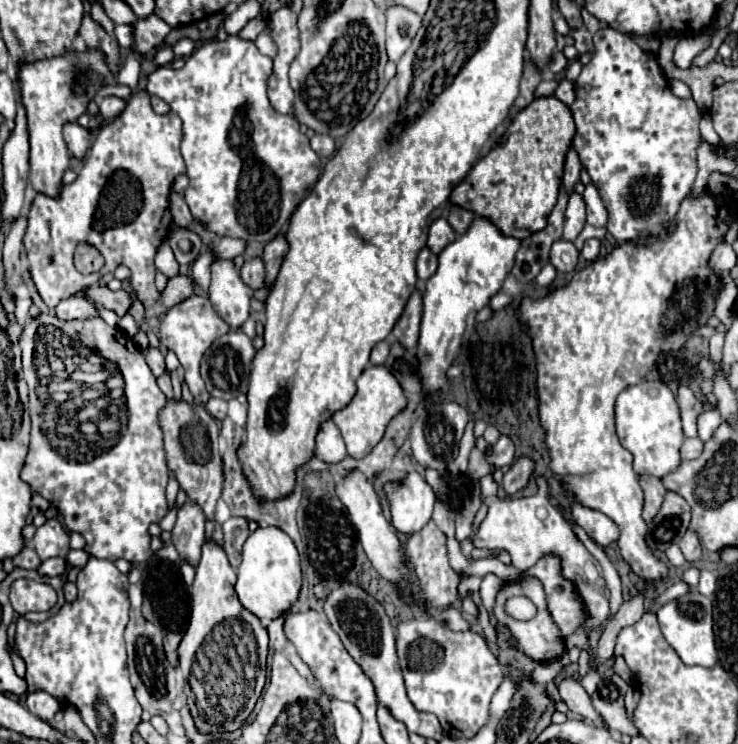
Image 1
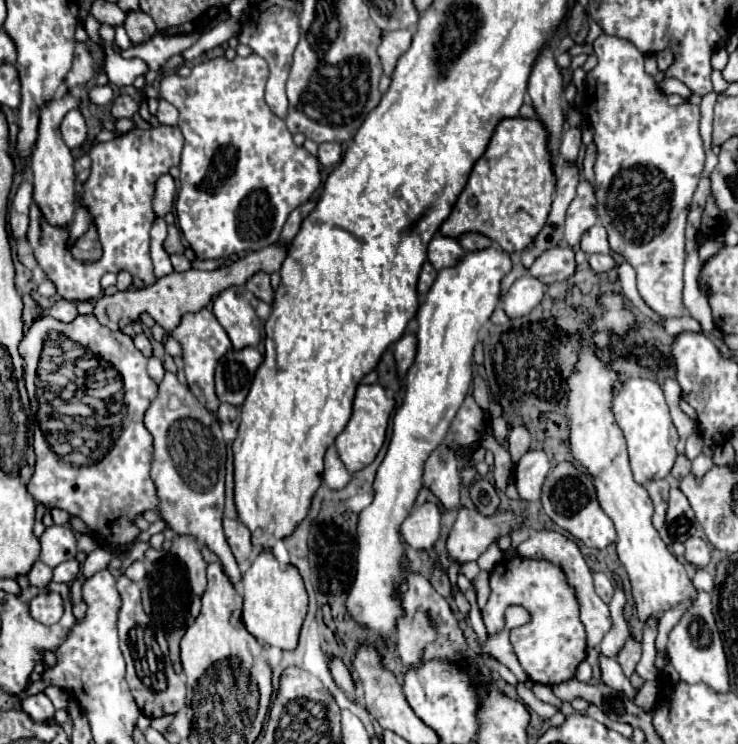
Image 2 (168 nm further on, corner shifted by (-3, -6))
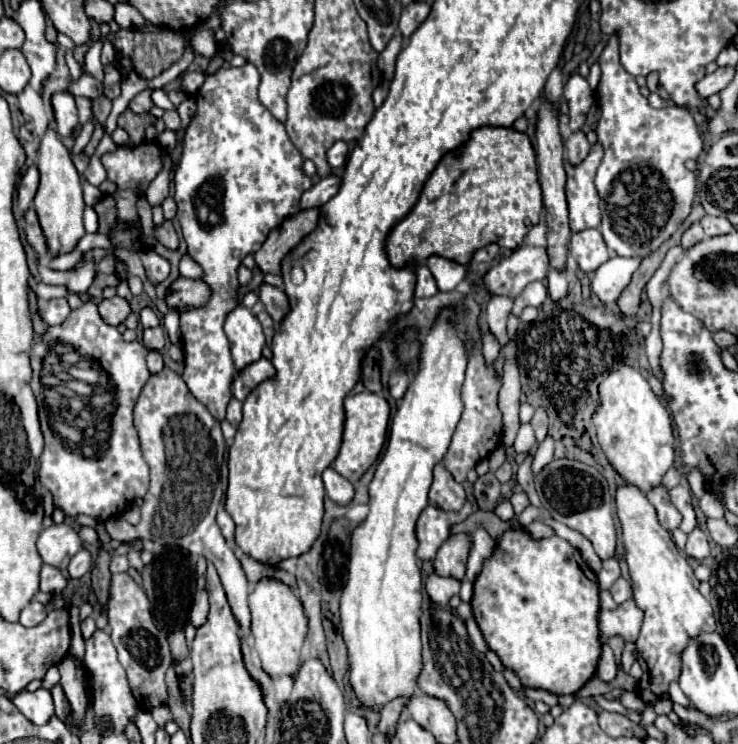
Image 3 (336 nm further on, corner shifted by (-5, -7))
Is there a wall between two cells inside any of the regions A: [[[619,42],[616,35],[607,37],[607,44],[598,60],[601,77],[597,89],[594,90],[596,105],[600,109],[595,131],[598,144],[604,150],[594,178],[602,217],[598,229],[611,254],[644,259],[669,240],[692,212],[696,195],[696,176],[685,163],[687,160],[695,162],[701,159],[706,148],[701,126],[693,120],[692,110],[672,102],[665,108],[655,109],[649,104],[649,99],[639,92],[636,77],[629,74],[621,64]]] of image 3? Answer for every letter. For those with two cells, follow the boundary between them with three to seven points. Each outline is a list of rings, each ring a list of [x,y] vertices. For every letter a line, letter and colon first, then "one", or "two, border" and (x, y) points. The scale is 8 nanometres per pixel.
A: one

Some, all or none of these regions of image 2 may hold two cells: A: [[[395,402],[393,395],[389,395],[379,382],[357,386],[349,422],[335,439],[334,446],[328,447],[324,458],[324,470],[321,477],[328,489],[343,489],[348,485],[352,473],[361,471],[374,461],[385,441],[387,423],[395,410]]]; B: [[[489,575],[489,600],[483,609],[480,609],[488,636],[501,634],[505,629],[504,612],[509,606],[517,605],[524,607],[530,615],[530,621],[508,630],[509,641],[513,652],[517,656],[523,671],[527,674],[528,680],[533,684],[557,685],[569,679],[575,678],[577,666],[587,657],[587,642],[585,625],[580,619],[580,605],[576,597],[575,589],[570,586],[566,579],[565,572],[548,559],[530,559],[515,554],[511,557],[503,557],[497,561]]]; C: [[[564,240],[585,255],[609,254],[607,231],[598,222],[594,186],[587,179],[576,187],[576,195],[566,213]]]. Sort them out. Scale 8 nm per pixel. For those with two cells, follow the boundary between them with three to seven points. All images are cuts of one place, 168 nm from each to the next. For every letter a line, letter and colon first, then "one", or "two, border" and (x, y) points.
A: two, border (334, 446), (338, 459), (351, 474)
B: one
C: two, border (598, 223), (593, 224), (580, 237), (579, 247)

